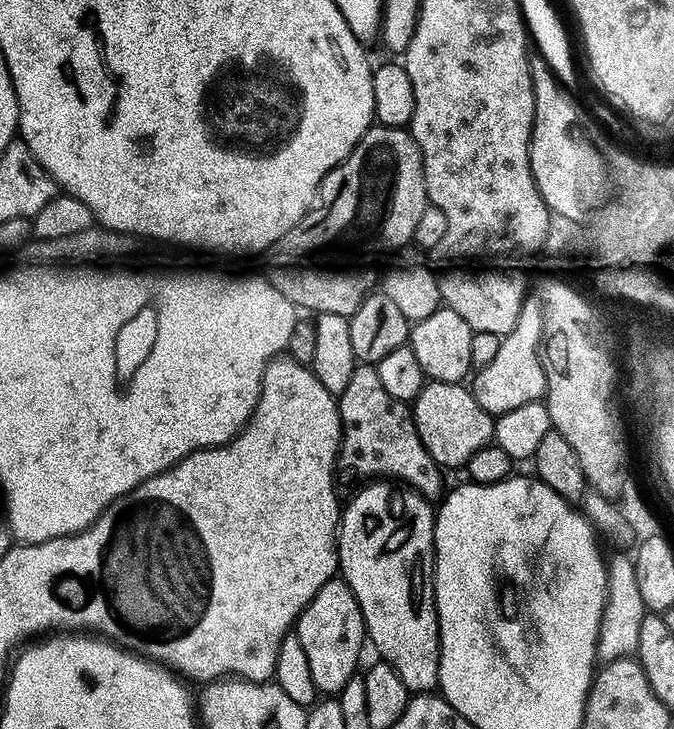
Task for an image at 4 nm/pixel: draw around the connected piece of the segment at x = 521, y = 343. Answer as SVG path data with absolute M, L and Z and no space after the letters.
M525 299L514 330L497 343L500 345L497 346L496 353L489 358L488 365L471 377L470 387L478 406L482 406L482 410L486 410L493 418L510 410L518 410L518 406L540 400L545 395L546 378L539 362L543 322L541 309L539 299Z

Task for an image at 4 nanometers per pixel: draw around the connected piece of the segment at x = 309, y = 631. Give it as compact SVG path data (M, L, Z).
M328 580L326 586L314 594L314 598L300 612L294 625L294 635L302 642L302 650L306 650L317 693L340 693L350 677L357 675L356 663L360 660L364 644L366 648L362 610L345 580Z

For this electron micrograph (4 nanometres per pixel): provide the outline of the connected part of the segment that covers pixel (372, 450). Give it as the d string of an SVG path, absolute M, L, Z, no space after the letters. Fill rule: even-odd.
M357 363L353 376L350 378L350 382L346 385L346 390L342 390L342 394L338 397L338 403L340 406L340 426L343 432L343 440L340 442L339 459L338 459L338 472L342 477L353 476L354 479L360 480L356 482L372 482L375 476L381 476L381 481L384 482L399 482L401 485L407 486L412 489L413 492L419 492L421 496L425 498L433 498L432 496L439 497L441 495L440 487L444 484L445 473L442 471L439 464L434 462L434 458L426 450L426 446L422 446L422 438L418 438L418 430L416 429L416 423L412 417L412 409L405 401L392 397L382 386L382 381L378 378L378 370L374 364L361 364Z

